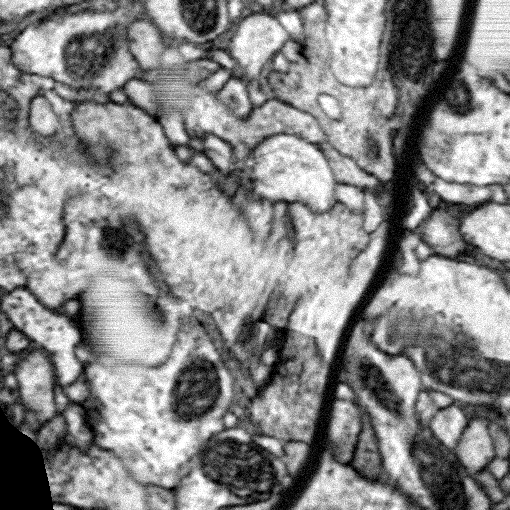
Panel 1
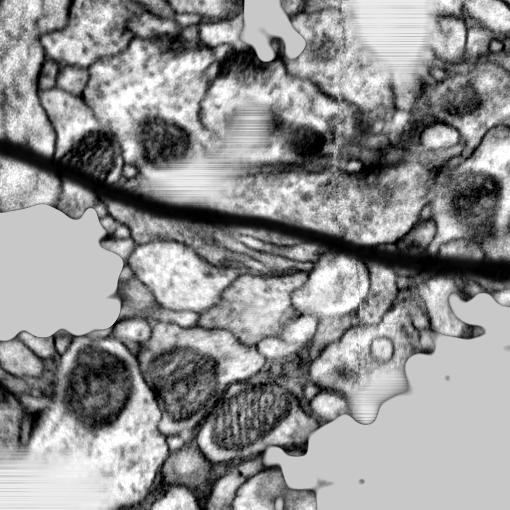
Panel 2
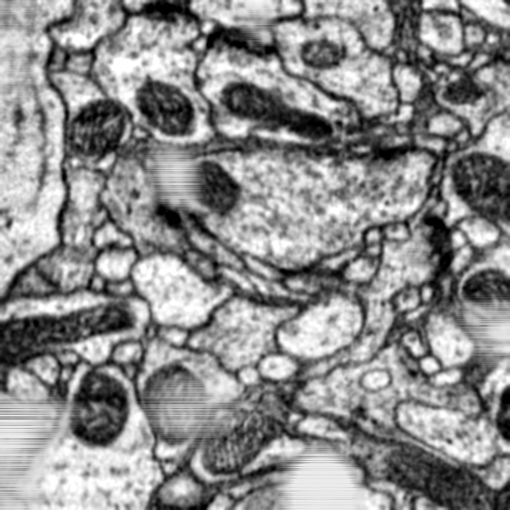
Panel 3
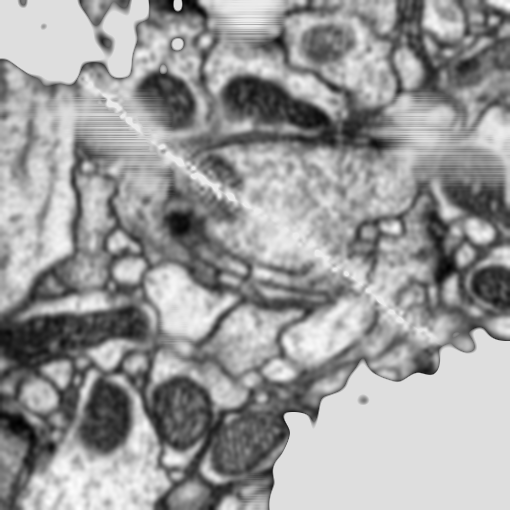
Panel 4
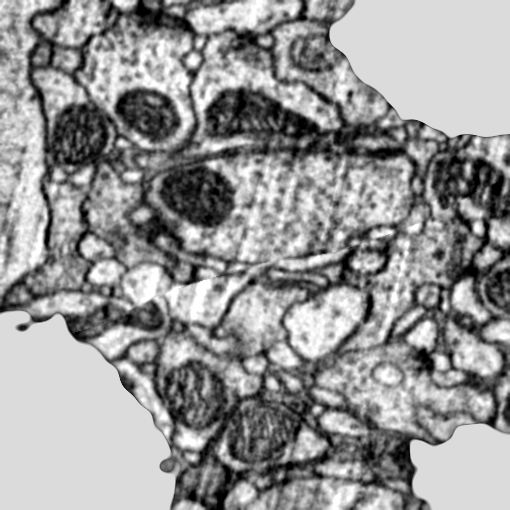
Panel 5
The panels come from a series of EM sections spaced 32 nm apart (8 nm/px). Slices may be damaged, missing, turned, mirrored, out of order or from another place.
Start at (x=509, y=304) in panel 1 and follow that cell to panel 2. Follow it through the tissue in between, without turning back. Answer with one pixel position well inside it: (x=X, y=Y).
(x=103, y=447)

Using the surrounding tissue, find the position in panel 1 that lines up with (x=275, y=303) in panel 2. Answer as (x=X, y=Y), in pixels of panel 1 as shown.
(x=326, y=227)

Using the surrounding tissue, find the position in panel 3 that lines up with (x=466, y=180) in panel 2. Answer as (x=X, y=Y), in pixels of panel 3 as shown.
(x=474, y=164)

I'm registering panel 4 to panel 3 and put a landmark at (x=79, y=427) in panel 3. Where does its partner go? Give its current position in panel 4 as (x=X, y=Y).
(x=83, y=438)

